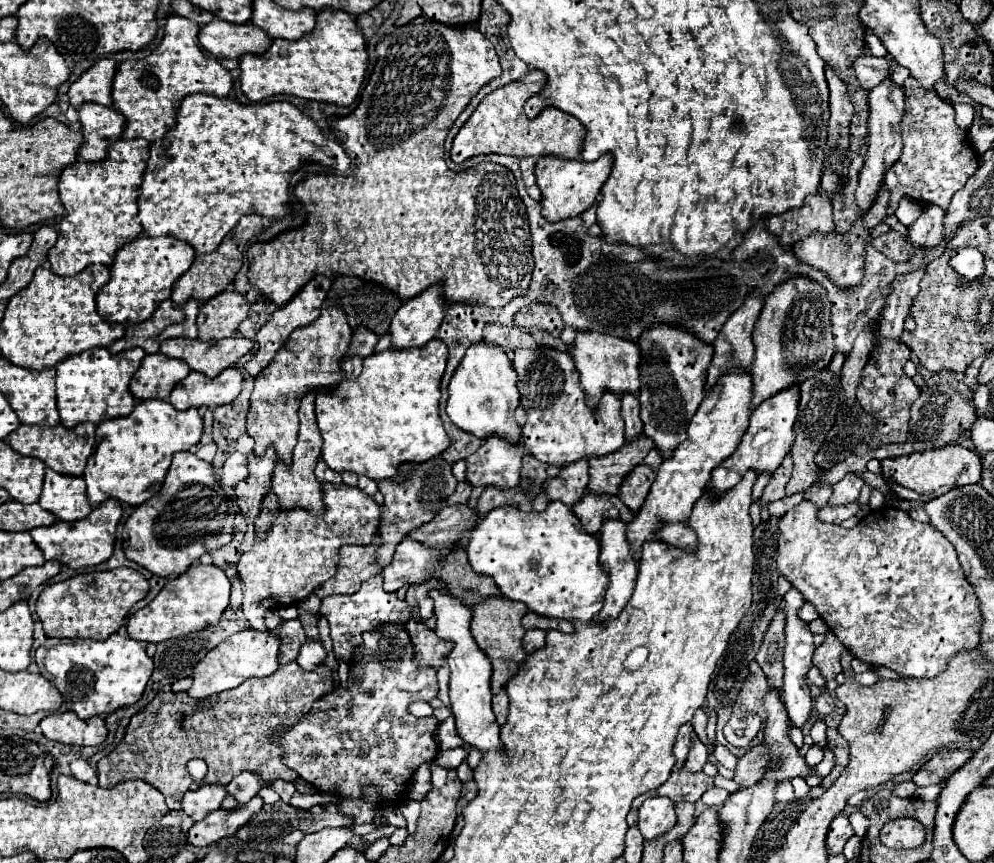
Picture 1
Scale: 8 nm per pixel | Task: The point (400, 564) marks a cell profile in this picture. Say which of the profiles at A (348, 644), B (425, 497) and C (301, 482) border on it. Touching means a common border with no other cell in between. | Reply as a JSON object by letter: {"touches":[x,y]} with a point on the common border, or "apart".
{"A":{"touches":[384,587]},"B":{"touches":[394,552]},"C":"apart"}

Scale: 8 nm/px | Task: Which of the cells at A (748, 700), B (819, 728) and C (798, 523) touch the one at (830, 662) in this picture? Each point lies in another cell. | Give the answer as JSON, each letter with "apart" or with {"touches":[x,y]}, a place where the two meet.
{"A":"apart","B":"apart","C":{"touches":[838,639]}}

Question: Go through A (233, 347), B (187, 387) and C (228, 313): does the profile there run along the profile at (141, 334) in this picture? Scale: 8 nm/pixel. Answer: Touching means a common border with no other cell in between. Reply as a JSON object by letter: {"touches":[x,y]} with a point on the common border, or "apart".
{"A":{"touches":[176,337]},"B":"apart","C":{"touches":[196,321]}}

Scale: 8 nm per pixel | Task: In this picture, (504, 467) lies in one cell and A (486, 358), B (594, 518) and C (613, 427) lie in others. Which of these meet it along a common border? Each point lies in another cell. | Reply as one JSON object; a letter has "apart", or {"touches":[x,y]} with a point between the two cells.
{"A":{"touches":[502,438]},"B":"apart","C":{"touches":[524,446]}}

